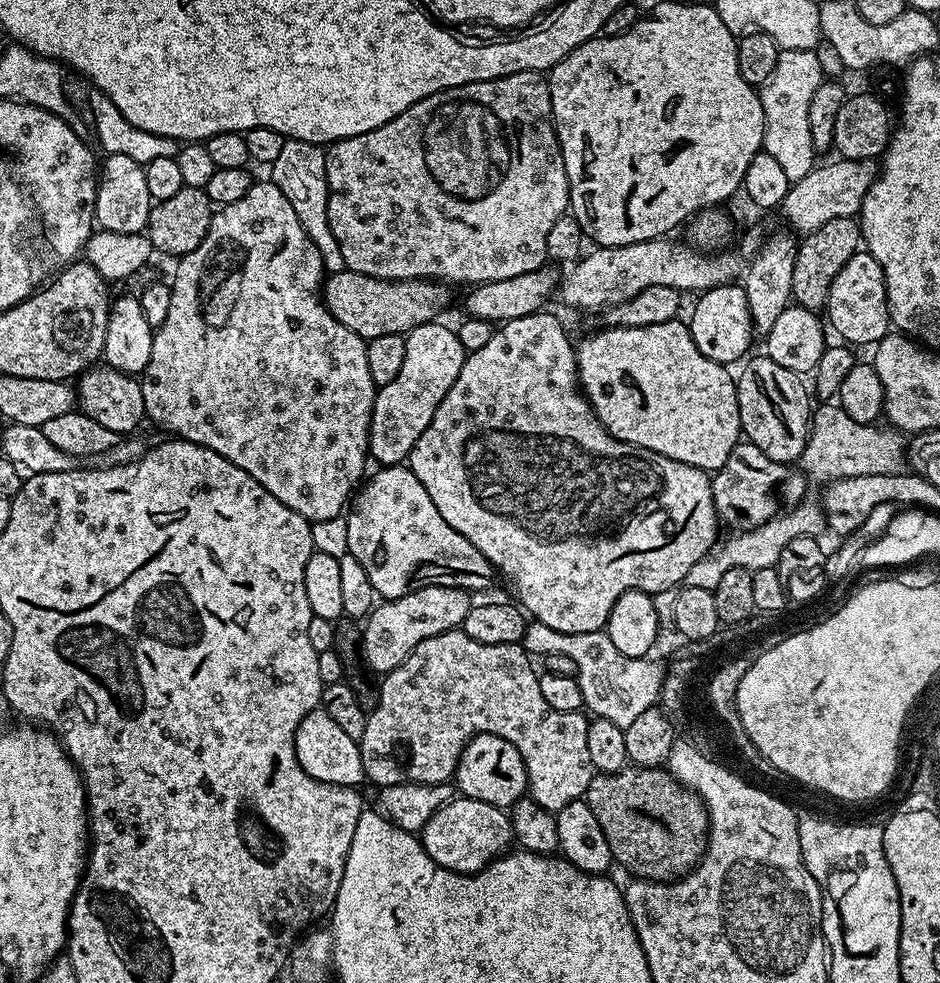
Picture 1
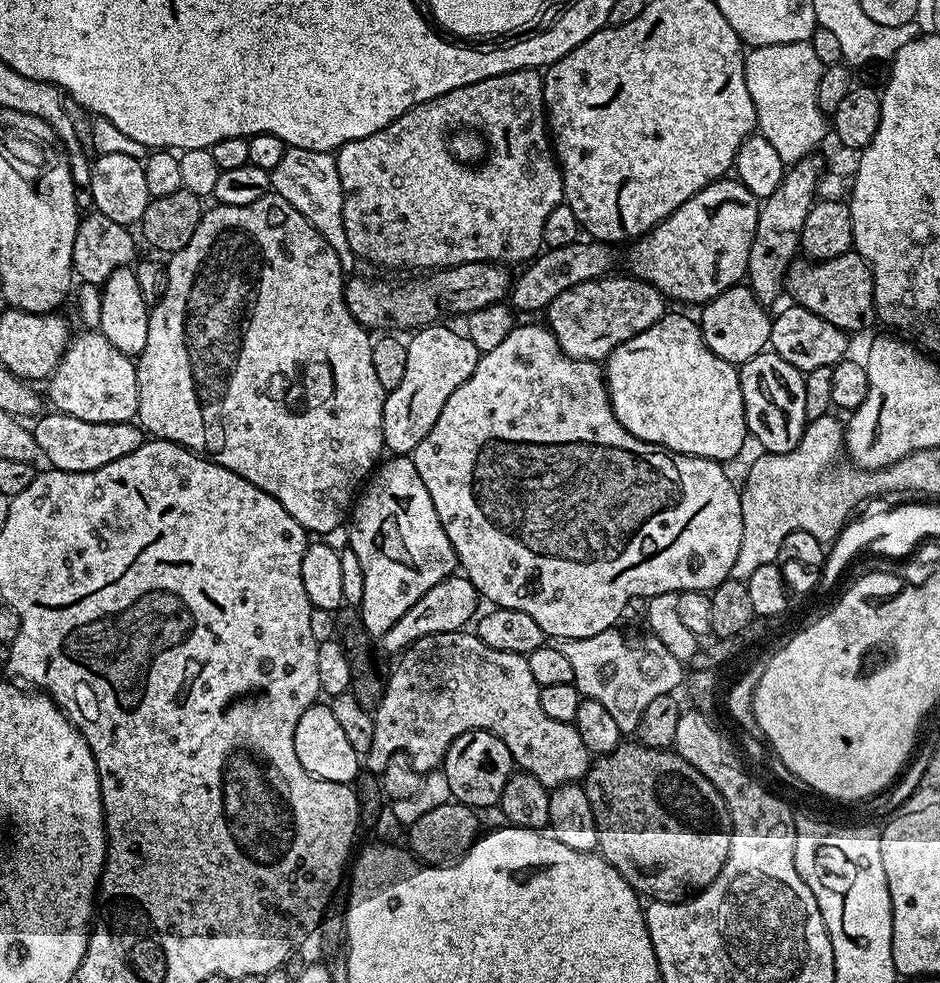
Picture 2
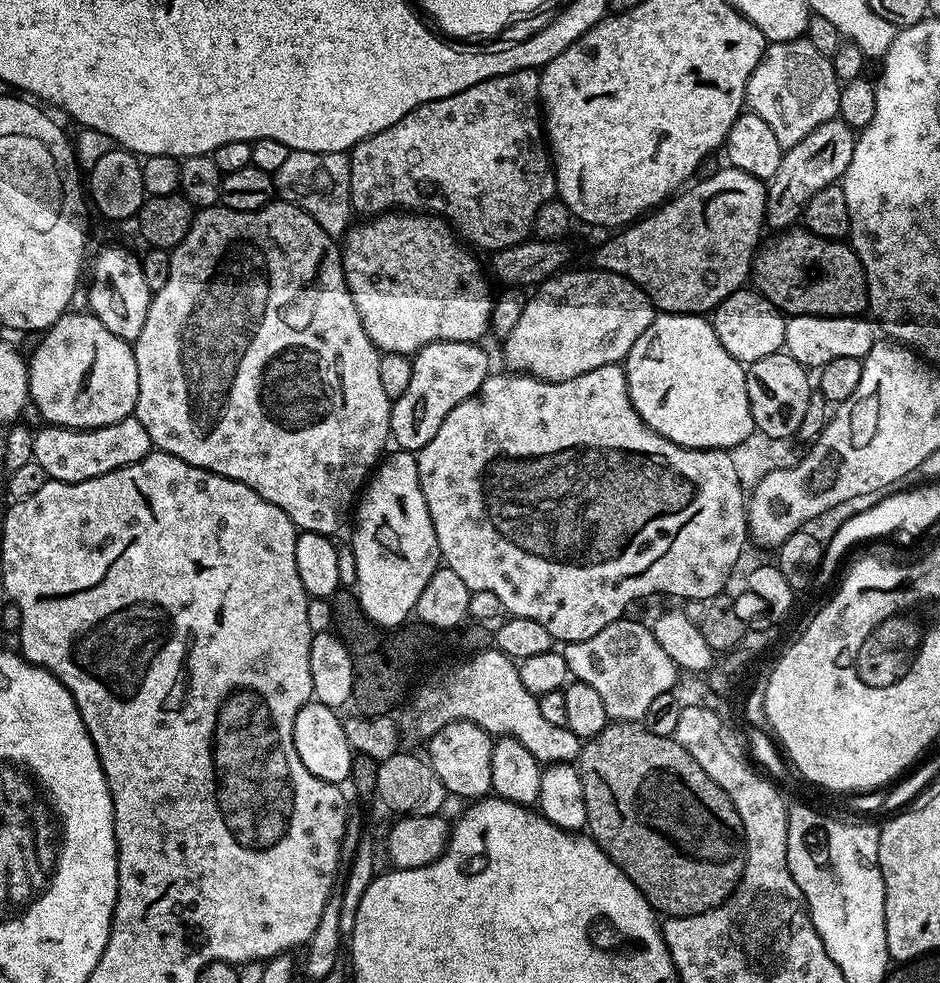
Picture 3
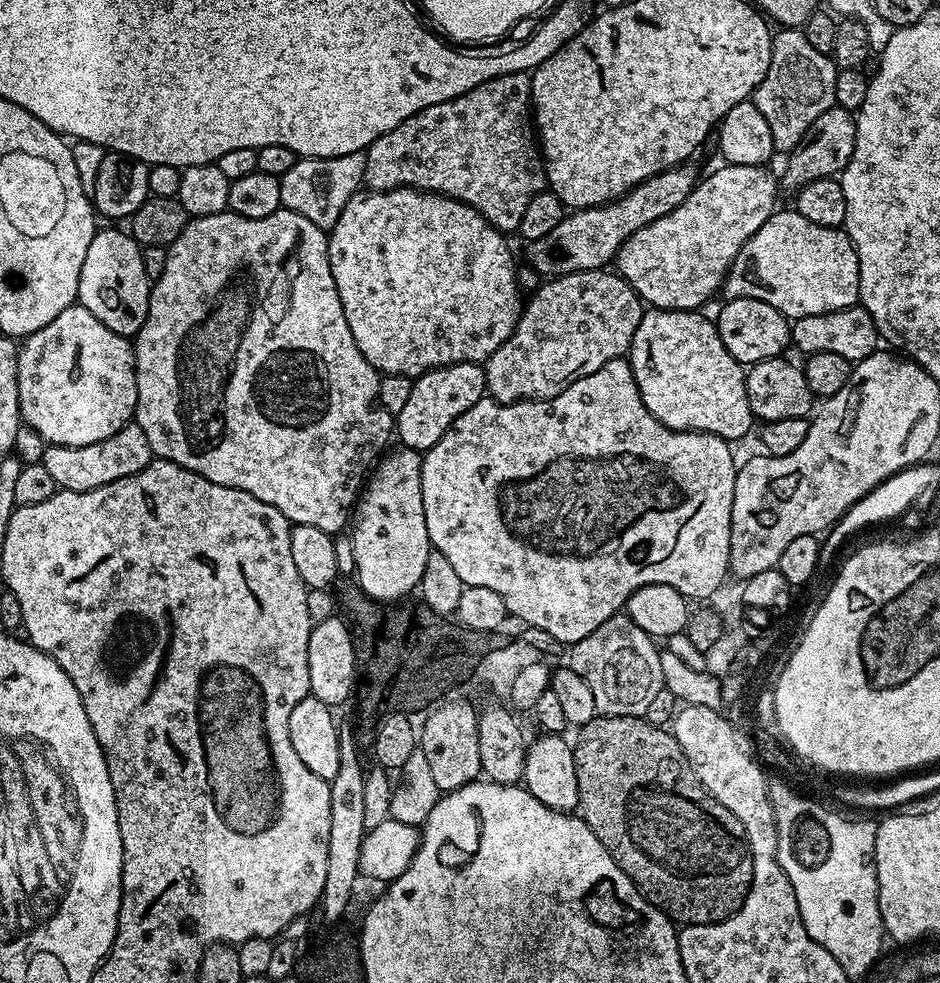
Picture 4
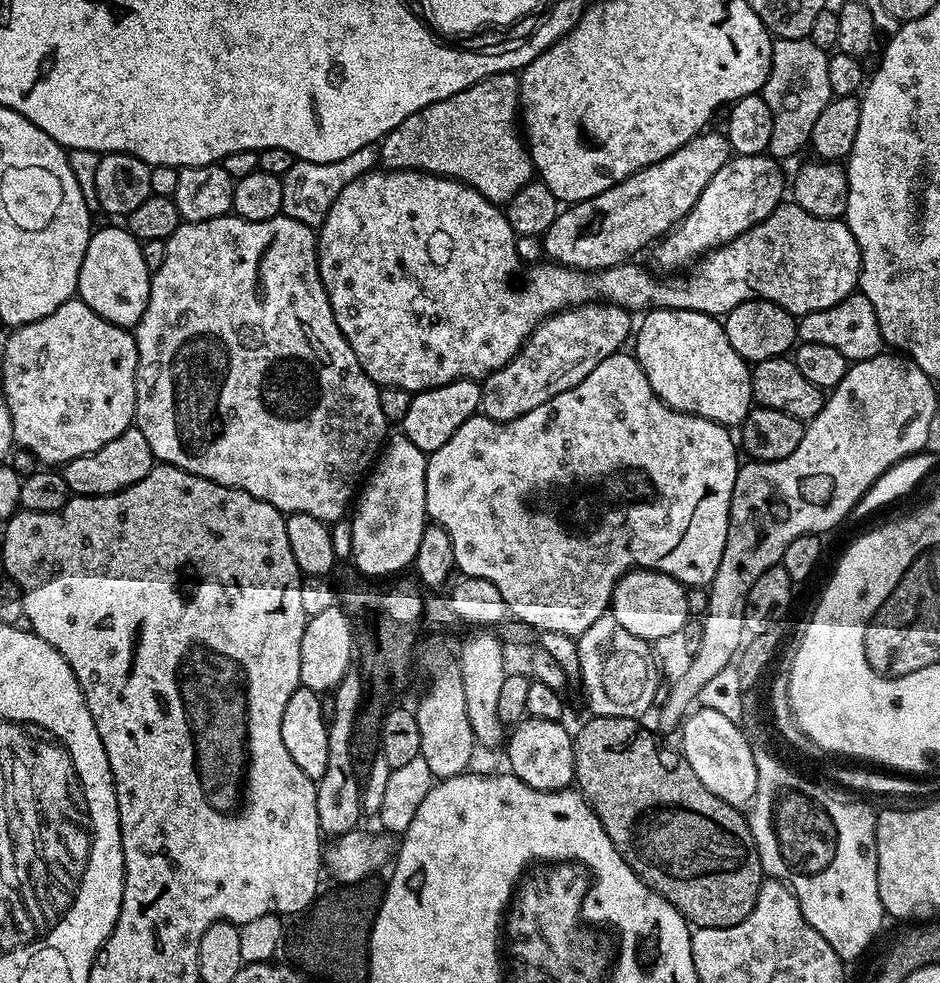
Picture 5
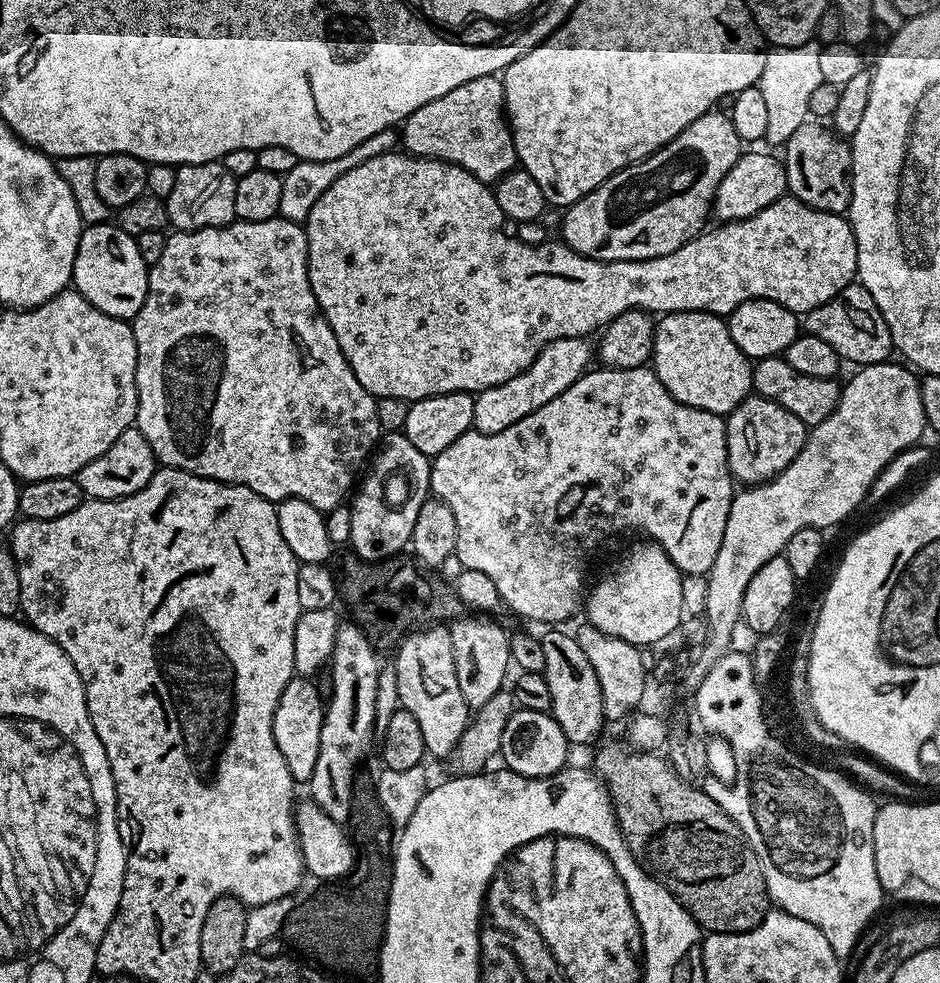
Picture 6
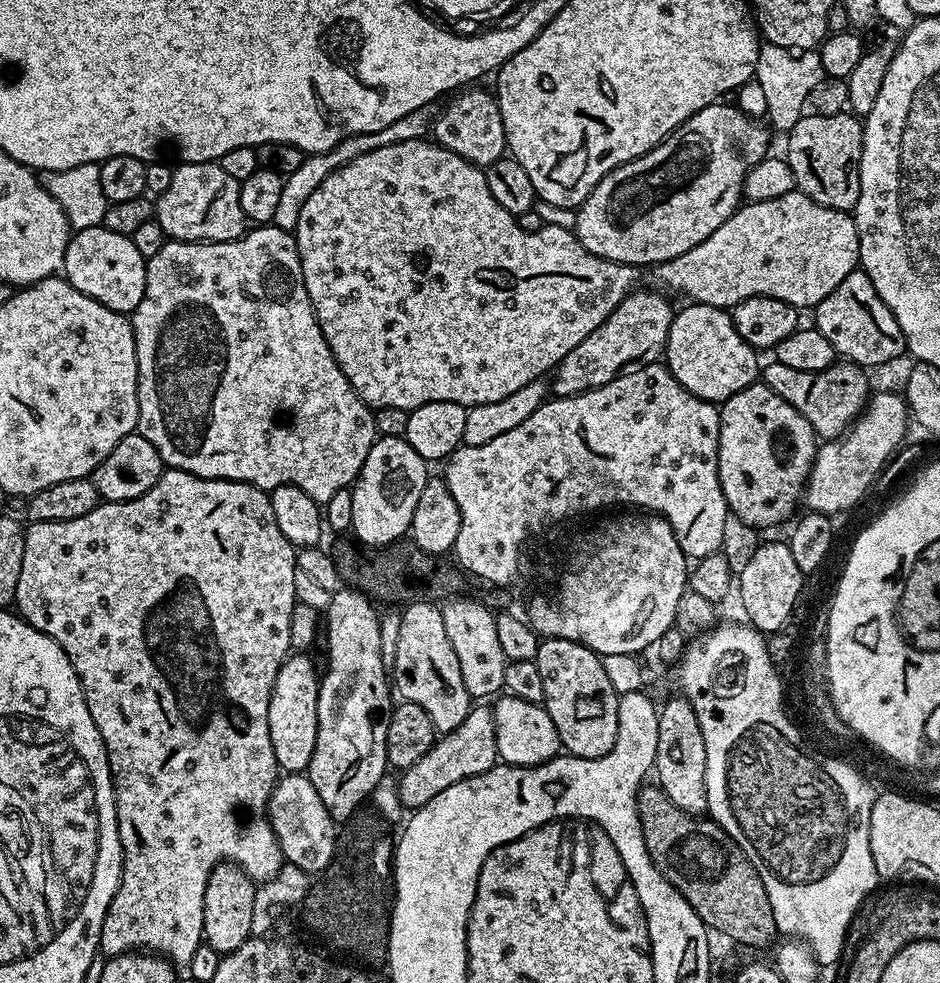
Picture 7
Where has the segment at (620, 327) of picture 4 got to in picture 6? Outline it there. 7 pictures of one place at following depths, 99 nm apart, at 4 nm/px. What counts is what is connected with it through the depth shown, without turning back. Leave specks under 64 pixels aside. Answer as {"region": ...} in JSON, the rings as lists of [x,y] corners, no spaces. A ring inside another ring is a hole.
{"region":[[[575,336],[574,338],[562,338],[550,342],[510,382],[502,382],[502,386],[492,386],[490,390],[482,390],[475,393],[476,401],[474,402],[474,422],[472,428],[482,434],[498,434],[498,430],[506,430],[506,426],[514,426],[514,422],[522,422],[526,414],[534,414],[546,402],[558,398],[562,390],[566,390],[579,376],[583,376],[589,367],[588,359],[593,359],[594,348],[588,345],[587,339]]]}

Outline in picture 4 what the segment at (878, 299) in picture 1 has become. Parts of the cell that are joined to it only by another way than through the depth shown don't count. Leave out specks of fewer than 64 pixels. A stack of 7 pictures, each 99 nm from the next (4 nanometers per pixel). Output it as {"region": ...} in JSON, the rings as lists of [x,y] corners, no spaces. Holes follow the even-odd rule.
{"region":[[[795,210],[772,213],[738,250],[722,289],[727,299],[758,298],[770,302],[789,321],[853,307],[860,299],[860,263],[843,227],[818,226]]]}

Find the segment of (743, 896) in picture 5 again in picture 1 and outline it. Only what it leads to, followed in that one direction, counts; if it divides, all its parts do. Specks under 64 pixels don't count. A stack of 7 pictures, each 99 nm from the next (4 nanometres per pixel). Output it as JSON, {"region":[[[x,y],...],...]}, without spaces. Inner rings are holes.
{"region":[[[625,766],[621,772],[593,775],[586,793],[590,810],[610,842],[612,859],[642,880],[678,880],[699,864],[708,848],[708,808],[698,792],[690,790],[663,767]]]}

